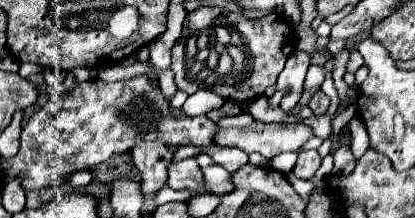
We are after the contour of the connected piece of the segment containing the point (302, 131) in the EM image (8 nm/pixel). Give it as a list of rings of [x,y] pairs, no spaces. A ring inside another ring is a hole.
[[[251,122],[245,128],[221,128],[215,134],[217,146],[233,146],[247,154],[259,152],[267,160],[281,152],[295,152],[311,138],[311,128],[301,122],[261,124]]]

